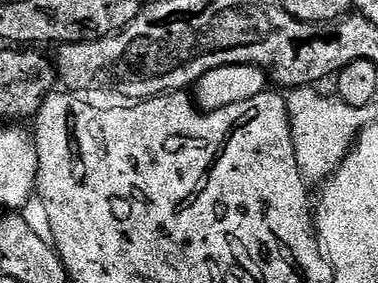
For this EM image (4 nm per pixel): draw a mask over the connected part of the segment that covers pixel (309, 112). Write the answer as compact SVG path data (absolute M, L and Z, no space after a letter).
M299 86L286 96L286 113L290 116L290 138L294 144L294 154L303 177L311 181L321 181L327 175L326 156L341 158L352 144L352 136L346 133L347 104L334 94L321 96L316 89L314 86Z

